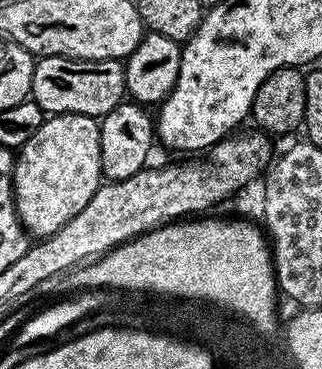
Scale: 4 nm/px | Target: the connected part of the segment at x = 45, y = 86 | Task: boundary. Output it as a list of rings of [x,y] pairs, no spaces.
[[[41,56],[32,66],[32,91],[30,99],[46,114],[82,114],[83,116],[105,116],[114,106],[125,99],[124,65],[118,60],[79,60],[65,56]]]

